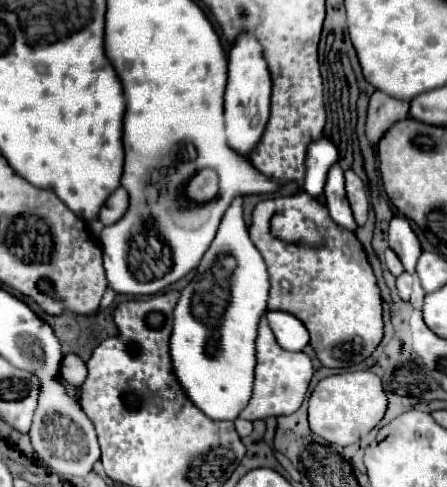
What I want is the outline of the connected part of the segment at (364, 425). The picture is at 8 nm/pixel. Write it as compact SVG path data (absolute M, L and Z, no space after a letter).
M347 372L323 378L309 398L309 426L311 430L331 444L349 446L363 434L371 432L383 418L387 396L381 378L373 372Z

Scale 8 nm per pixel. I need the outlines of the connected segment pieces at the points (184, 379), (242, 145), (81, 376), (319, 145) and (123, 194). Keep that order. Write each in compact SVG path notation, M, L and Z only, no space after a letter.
M241 196L227 208L217 236L197 268L197 276L209 280L191 280L181 290L173 312L173 372L187 398L205 416L235 420L251 398L257 324L267 310L269 294L267 268L247 234Z
M251 34L237 38L235 46L229 52L229 80L225 90L225 128L227 144L239 154L247 156L253 146L259 142L267 118L269 118L269 96L271 96L271 76L263 60L261 48Z
M73 354L65 356L63 364L61 364L61 378L67 384L79 388L85 382L85 378L87 378L87 366L85 366L85 362L81 358L73 356Z
M317 138L315 142L311 142L311 146L307 148L307 170L303 180L303 188L307 194L317 198L323 192L327 170L337 160L339 160L339 154L331 140Z
M117 188L109 198L107 202L103 204L103 208L99 210L99 220L107 226L107 224L115 224L127 210L129 206L129 196L127 196L127 190L125 188Z

